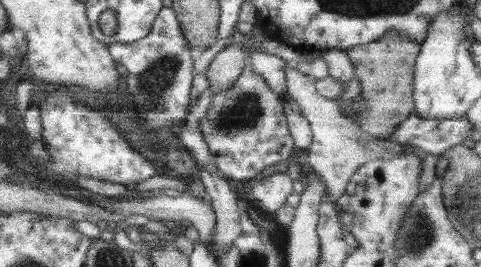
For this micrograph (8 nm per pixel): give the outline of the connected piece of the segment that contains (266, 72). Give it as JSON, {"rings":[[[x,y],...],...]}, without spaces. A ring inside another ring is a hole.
{"rings":[[[252,52],[248,56],[245,70],[259,74],[276,94],[284,94],[285,80],[283,70],[288,63],[280,57],[268,53]]]}

